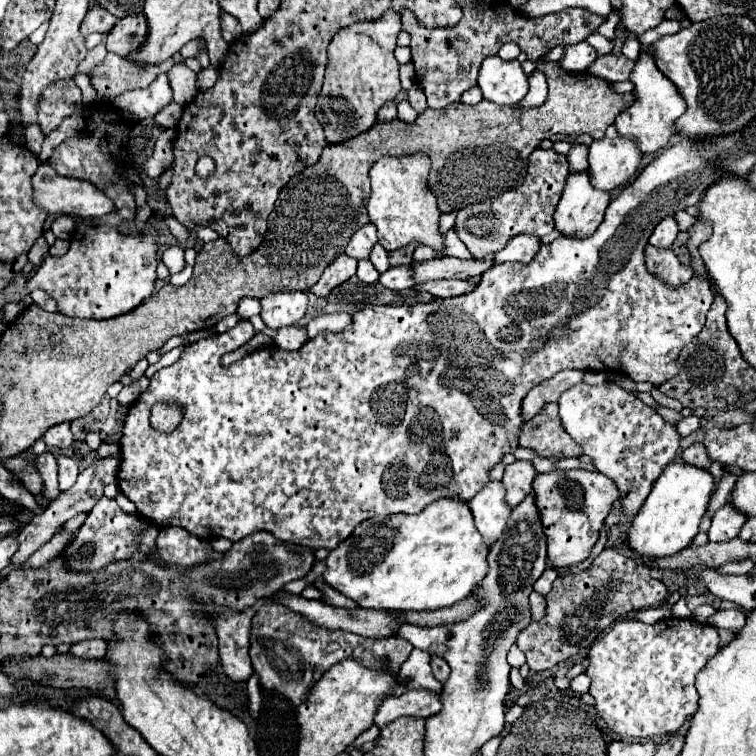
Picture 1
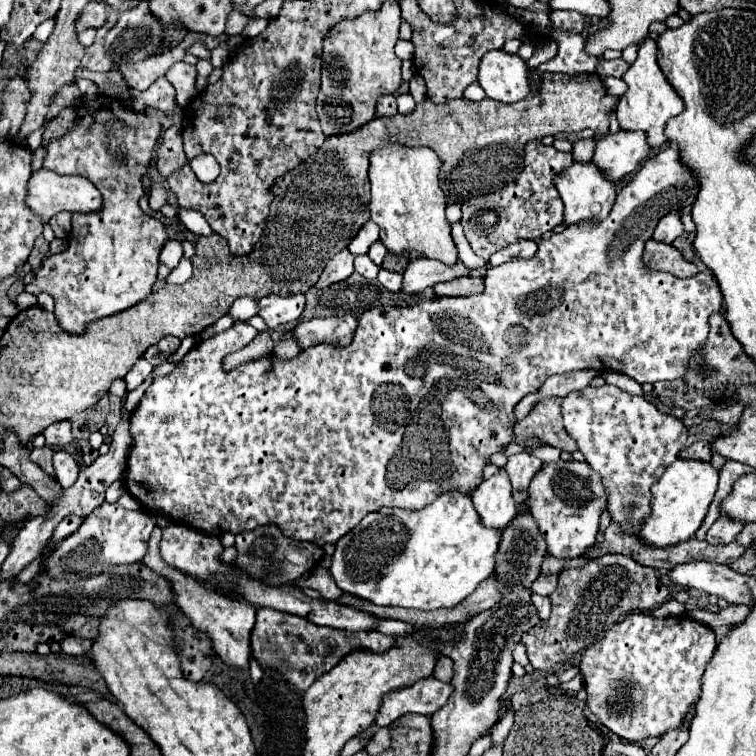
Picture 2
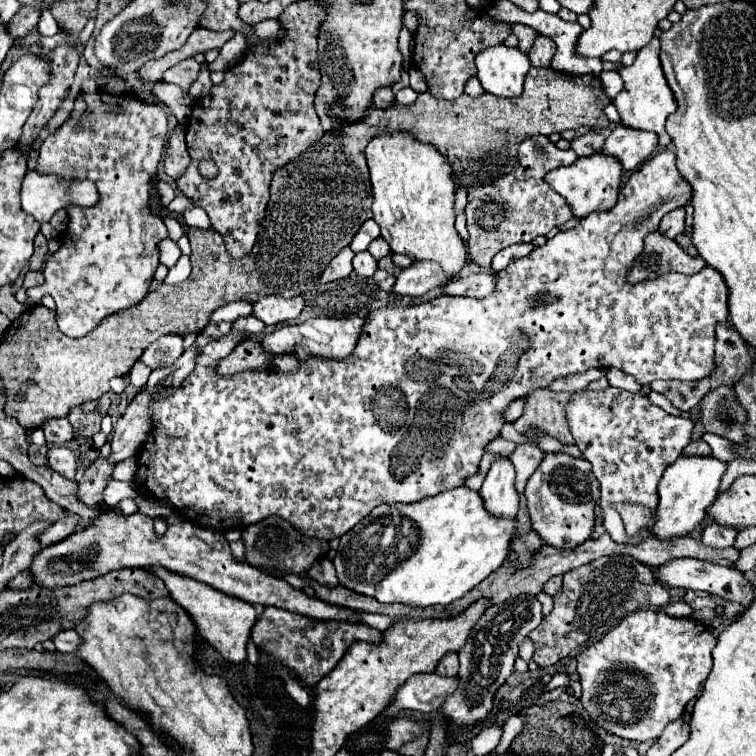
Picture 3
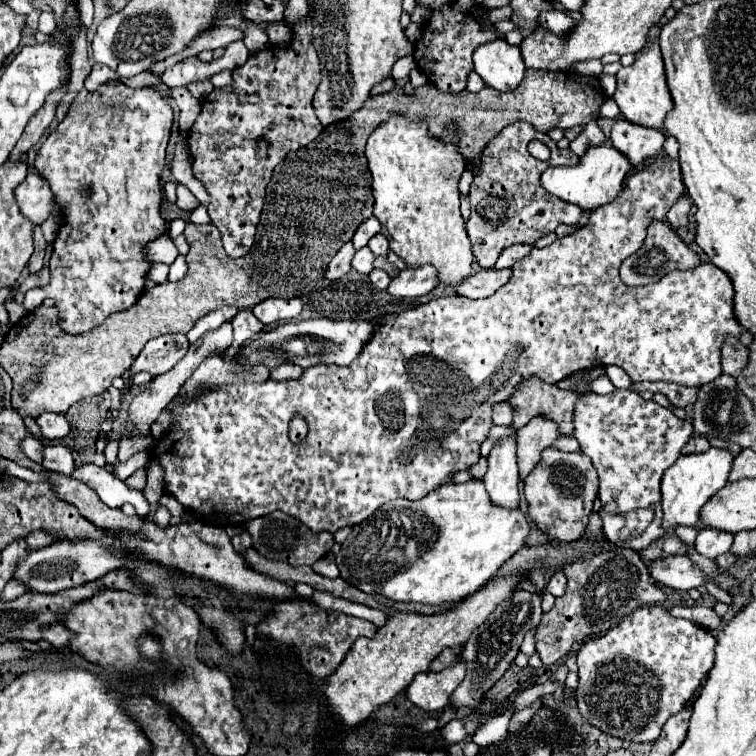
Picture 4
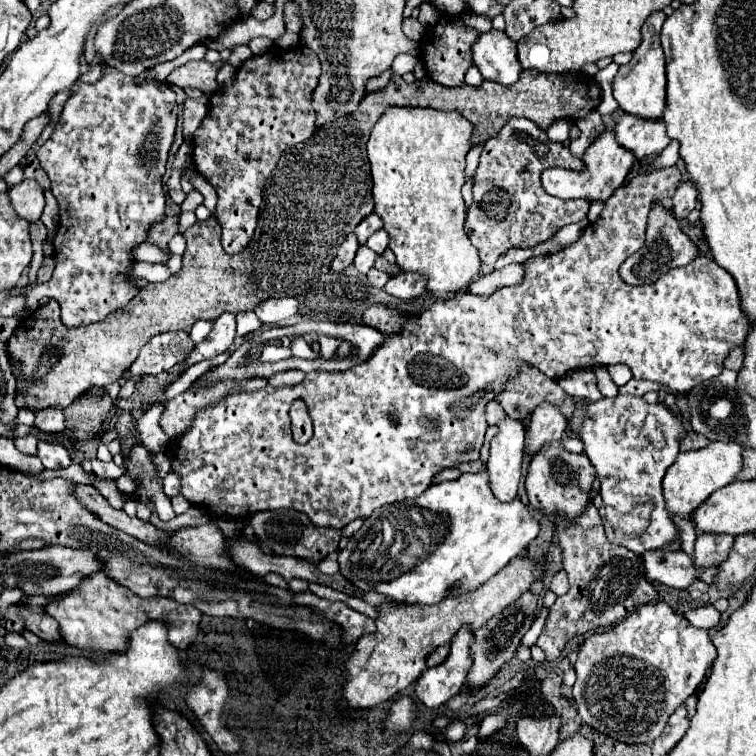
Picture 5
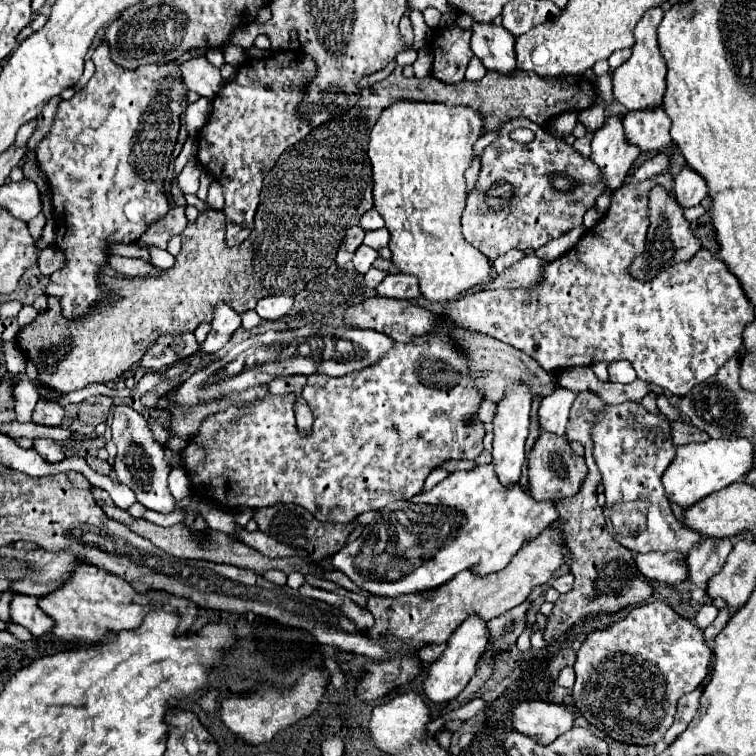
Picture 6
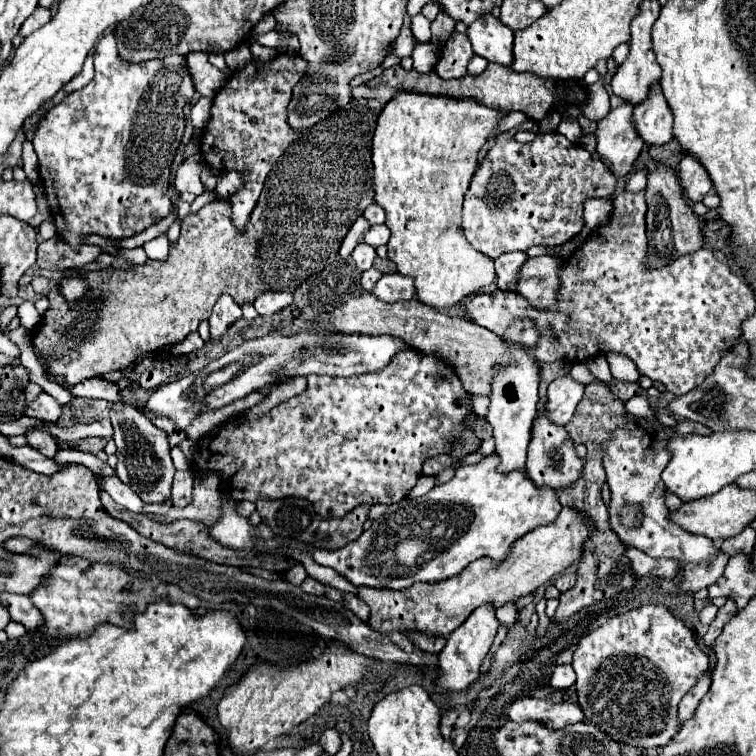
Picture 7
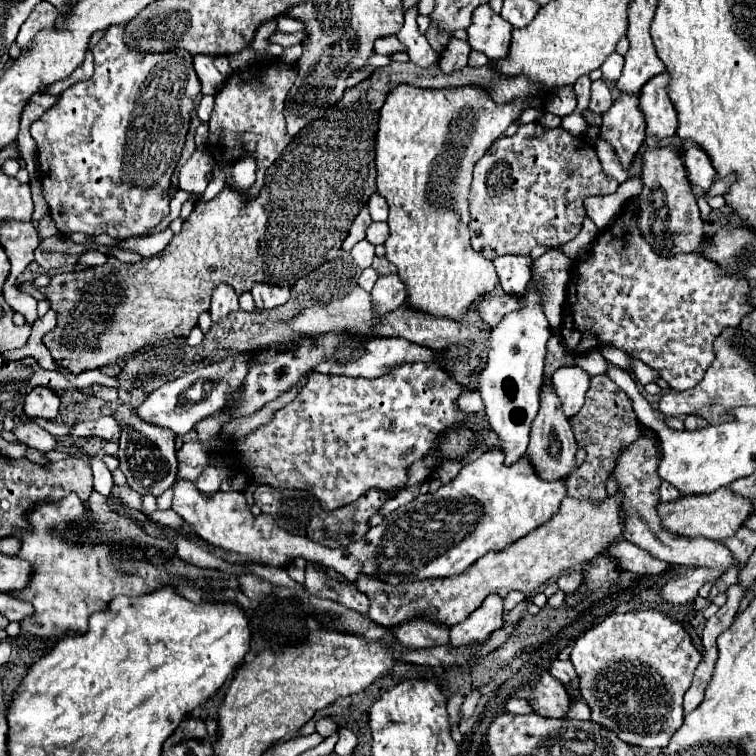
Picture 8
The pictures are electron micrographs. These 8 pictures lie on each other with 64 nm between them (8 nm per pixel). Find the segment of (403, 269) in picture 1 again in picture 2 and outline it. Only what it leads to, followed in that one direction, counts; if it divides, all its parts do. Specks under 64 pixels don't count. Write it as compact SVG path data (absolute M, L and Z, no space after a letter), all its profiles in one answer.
M380 270L380 274L378 274L378 282L386 288L386 290L390 290L390 292L400 292L402 290L402 272L390 272L390 270Z

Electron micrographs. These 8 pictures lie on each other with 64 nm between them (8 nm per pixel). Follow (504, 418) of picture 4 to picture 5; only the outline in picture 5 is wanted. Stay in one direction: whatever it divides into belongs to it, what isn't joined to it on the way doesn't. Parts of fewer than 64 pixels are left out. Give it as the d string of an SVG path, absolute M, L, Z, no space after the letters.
M492 400L486 406L486 420L488 420L488 424L498 424L498 422L504 420L504 416L506 416L506 412L502 410L502 406L496 400Z

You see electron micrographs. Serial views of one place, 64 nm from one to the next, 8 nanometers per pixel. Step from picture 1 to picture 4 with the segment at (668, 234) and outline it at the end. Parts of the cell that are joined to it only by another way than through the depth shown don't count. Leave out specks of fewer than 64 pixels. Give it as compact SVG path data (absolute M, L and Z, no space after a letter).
M684 196L684 198L680 198L680 202L676 202L676 204L670 208L670 212L666 214L666 222L668 222L668 226L670 226L672 230L678 230L678 228L682 228L682 226L688 224L690 206L692 206L690 198Z

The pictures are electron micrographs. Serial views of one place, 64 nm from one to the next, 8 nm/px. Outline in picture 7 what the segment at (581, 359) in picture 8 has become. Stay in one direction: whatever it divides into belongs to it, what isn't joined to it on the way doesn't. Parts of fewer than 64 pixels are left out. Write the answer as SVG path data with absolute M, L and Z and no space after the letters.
M598 356L598 358L592 358L590 362L586 362L588 370L602 382L610 382L612 380L612 374L610 374L610 368L608 368L608 362L604 356Z

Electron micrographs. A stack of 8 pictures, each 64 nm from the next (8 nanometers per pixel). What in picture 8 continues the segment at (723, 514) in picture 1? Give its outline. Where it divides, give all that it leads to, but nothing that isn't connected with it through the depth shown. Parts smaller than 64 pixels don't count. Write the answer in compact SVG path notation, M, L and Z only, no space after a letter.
M686 568L682 574L674 576L662 590L664 602L670 604L686 604L698 596L698 590L706 582L716 582L724 572L714 568Z

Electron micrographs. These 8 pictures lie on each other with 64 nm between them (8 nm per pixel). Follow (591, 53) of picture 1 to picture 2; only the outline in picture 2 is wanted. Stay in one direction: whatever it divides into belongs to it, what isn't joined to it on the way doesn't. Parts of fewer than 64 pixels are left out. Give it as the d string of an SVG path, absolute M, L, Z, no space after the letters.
M556 34L554 42L558 44L558 54L552 60L552 70L546 70L546 72L562 72L562 74L590 74L590 72L596 72L598 58L586 54L586 46L584 46L582 36L578 36L578 34Z

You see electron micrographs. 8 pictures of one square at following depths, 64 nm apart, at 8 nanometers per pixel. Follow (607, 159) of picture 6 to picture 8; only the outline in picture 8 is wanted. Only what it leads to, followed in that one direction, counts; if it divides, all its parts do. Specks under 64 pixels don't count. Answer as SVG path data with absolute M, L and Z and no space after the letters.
M622 94L620 100L614 102L606 114L602 114L600 138L614 148L620 164L628 170L646 138L642 112L638 110L638 96Z

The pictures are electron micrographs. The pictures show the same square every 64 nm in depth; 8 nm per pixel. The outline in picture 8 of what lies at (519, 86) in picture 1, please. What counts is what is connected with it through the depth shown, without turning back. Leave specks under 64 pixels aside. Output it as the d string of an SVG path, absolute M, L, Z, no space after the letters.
M488 4L474 12L472 24L468 28L468 42L472 50L484 52L490 60L502 60L508 56L510 38L512 26L502 16L494 14Z

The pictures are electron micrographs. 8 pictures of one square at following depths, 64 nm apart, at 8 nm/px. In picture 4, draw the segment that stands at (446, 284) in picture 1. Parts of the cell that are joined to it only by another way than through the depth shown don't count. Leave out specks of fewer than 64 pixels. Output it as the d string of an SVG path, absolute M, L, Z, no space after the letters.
M510 268L506 270L480 270L468 276L460 286L456 286L456 294L466 298L486 298L492 296L504 282L510 278Z

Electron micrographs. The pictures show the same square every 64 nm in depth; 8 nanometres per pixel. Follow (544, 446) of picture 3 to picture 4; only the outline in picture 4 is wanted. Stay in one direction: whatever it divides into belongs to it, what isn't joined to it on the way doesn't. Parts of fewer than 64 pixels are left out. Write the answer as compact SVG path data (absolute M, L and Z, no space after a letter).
M560 436L552 445L552 447L557 448L563 452L578 452L580 451L580 446L578 441L574 437L570 436Z

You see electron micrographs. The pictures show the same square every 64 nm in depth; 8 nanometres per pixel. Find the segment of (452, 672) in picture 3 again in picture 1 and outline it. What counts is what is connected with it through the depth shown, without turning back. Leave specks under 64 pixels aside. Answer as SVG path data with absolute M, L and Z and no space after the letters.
M432 656L432 672L434 672L434 678L444 684L446 678L448 678L448 674L450 674L450 666L448 666L448 662L444 658Z

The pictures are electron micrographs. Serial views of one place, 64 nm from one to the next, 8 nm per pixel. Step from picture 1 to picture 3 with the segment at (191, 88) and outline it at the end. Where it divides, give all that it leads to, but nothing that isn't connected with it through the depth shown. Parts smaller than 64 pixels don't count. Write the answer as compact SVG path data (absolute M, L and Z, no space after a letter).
M186 58L180 64L176 64L170 70L166 70L164 72L164 80L170 82L170 84L180 86L184 90L184 94L188 94L188 88L198 78L198 72L200 72L200 64L196 60L192 60L192 58Z

